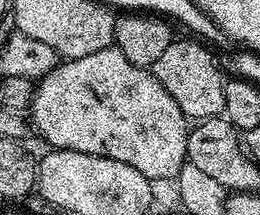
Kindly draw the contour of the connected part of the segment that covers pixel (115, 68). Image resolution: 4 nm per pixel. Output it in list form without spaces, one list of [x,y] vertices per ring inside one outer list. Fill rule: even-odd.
[[[116,45],[99,49],[99,53],[91,53],[91,57],[58,62],[57,67],[51,69],[51,73],[47,73],[36,84],[32,115],[38,133],[49,142],[50,148],[91,153],[107,157],[111,161],[123,161],[123,165],[139,169],[139,173],[143,173],[143,177],[150,181],[172,180],[187,162],[185,154],[190,124],[185,114],[179,109],[179,105],[175,105],[171,93],[167,93],[167,89],[159,85],[152,70],[127,61],[127,57],[123,57]]]

